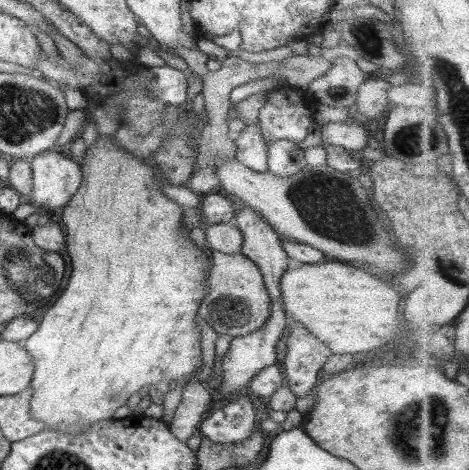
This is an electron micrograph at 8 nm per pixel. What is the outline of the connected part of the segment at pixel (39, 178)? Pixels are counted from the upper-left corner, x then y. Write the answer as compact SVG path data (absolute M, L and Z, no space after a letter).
M57 148L34 155L28 161L32 170L30 202L35 207L43 205L52 212L59 206L64 207L77 192L79 186L81 186L83 177L78 163L73 161L73 159L63 157Z

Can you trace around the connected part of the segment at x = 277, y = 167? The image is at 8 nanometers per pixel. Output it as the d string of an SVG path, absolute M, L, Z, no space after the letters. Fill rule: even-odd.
M273 140L266 149L268 171L279 178L297 174L305 165L303 149L290 140Z

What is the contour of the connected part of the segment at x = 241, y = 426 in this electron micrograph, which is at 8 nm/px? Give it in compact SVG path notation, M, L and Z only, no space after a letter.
M245 392L243 393L243 397L241 397L241 393L237 393L229 398L229 402L222 409L211 413L205 420L199 422L198 429L201 431L202 436L217 445L227 443L236 444L249 437L256 428L256 422L253 416L253 407L250 401L245 397Z

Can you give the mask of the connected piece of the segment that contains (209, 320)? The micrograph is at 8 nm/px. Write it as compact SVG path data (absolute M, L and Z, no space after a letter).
M213 250L209 254L211 262L208 272L208 294L200 302L197 316L205 321L217 335L225 334L231 338L249 335L263 327L269 319L270 296L264 287L259 269L237 254L223 254Z

